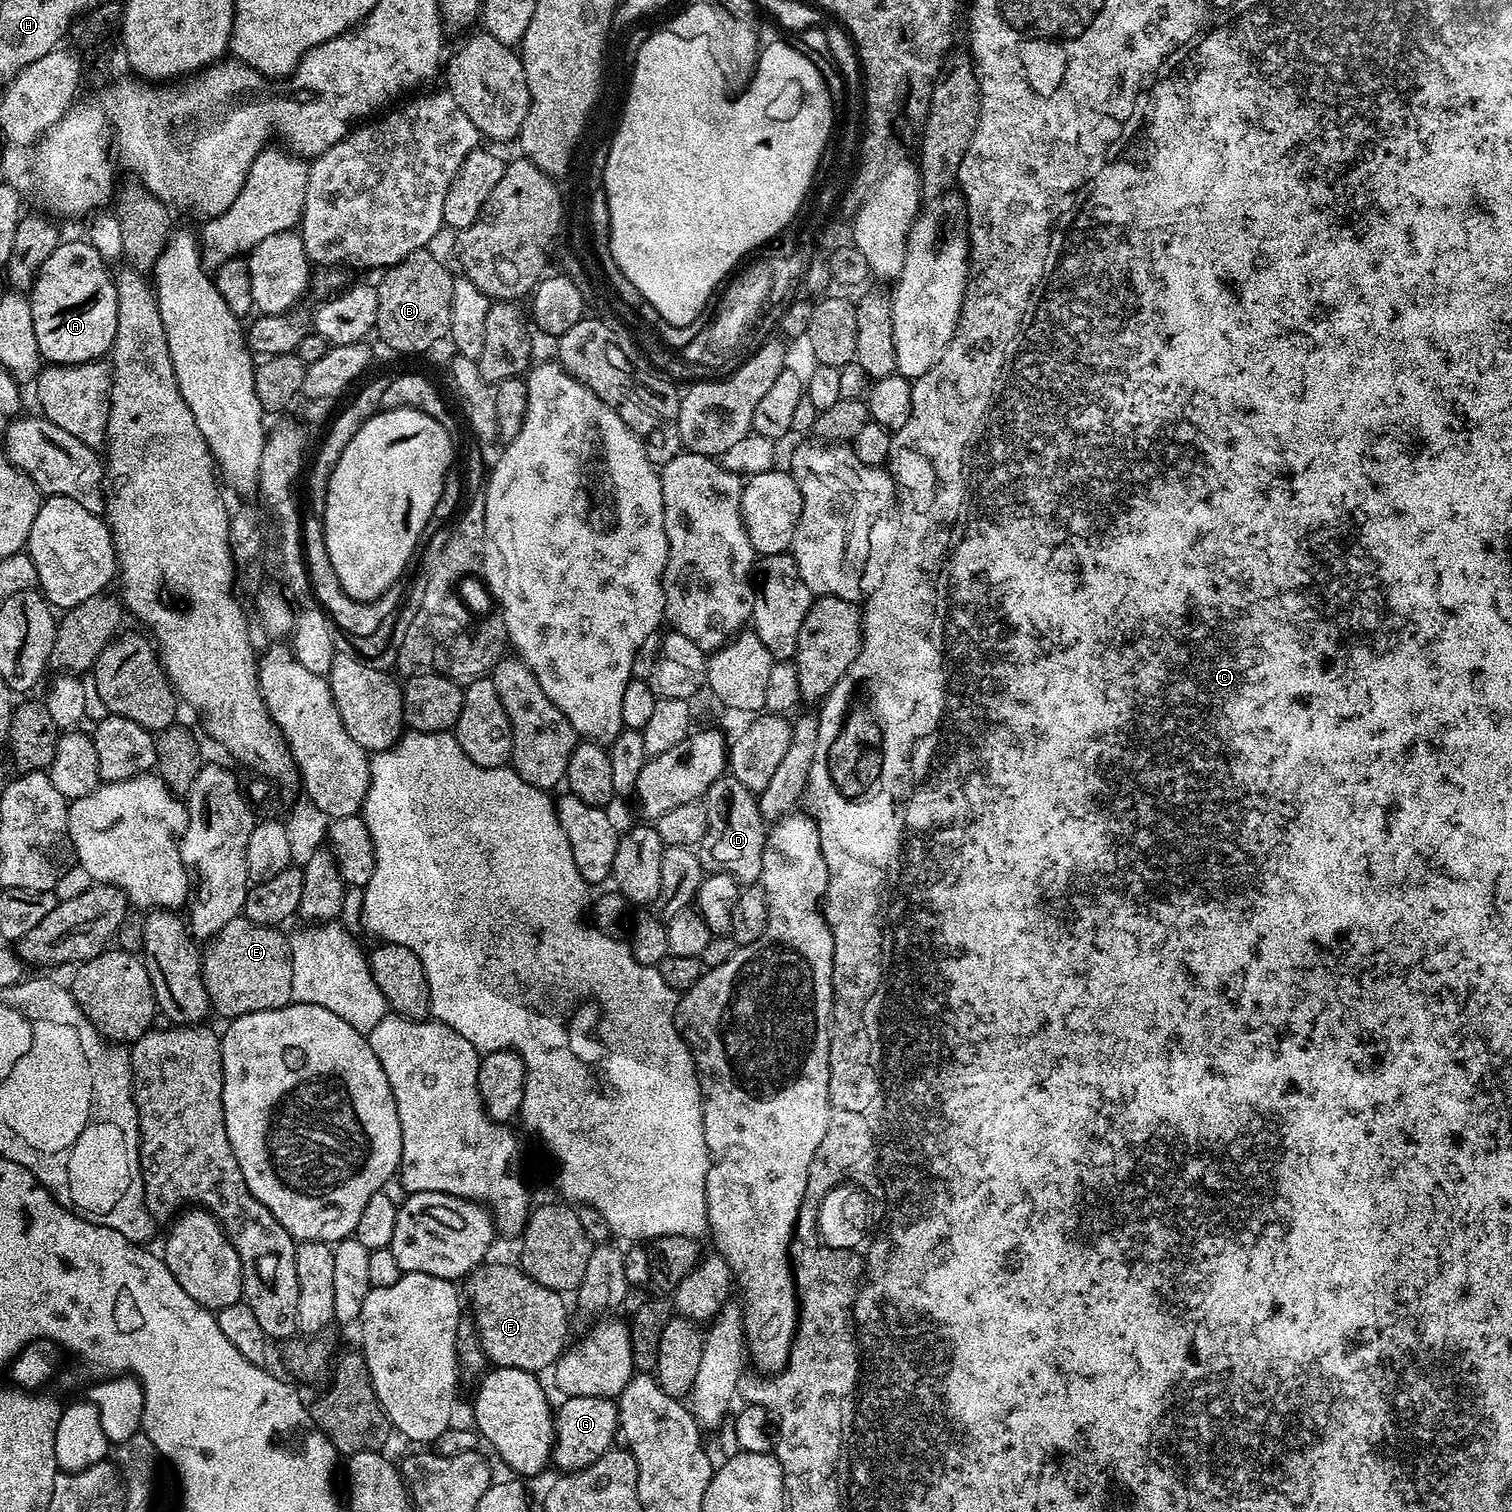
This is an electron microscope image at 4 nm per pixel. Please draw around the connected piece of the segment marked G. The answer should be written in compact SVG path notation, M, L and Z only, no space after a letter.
M574 1397L564 1400L561 1408L554 1412L556 1422L556 1440L552 1443L553 1465L560 1467L561 1473L577 1472L590 1466L602 1454L606 1454L617 1439L619 1414L617 1401L606 1397Z

